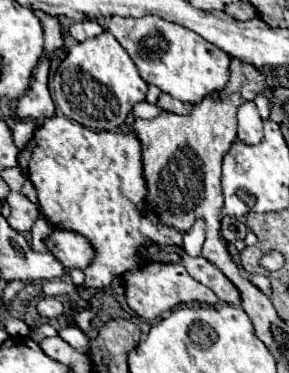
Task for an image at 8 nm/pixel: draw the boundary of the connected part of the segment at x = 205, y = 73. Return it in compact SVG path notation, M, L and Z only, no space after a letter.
M113 16L107 24L107 30L127 50L147 84L157 86L161 92L167 92L181 102L199 104L203 98L221 92L229 82L231 56L181 24L173 24L155 16Z

